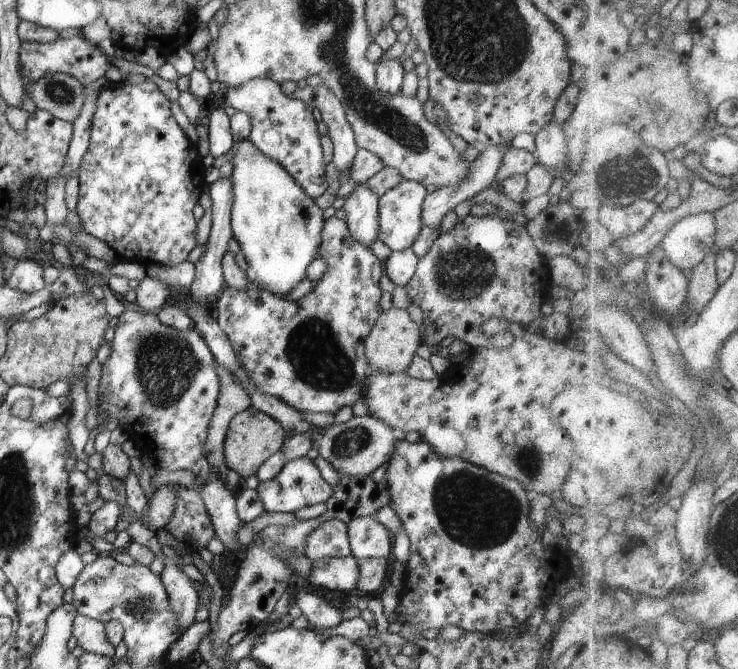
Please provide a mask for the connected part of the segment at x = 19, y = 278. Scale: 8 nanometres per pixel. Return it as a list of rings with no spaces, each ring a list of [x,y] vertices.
[[[24,256],[19,259],[12,275],[6,281],[10,289],[17,289],[22,293],[34,293],[45,288],[43,280],[44,268],[40,266],[38,257]]]

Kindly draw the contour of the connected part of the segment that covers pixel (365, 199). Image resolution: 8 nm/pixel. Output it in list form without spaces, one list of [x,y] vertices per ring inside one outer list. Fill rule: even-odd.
[[[358,183],[345,199],[346,223],[354,241],[365,246],[374,243],[379,234],[379,197],[367,186]]]

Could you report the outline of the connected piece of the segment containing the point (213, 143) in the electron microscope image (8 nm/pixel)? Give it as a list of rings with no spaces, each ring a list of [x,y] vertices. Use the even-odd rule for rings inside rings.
[[[216,106],[208,116],[208,138],[210,153],[214,158],[226,155],[235,141],[231,132],[231,118],[226,115],[224,106]]]

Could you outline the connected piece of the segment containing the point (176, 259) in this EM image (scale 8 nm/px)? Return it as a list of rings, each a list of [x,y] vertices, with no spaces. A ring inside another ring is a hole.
[[[147,79],[140,84],[128,84],[128,82],[109,82],[108,86],[104,86],[104,90],[100,90],[98,98],[96,98],[96,113],[94,114],[91,127],[91,136],[86,155],[82,158],[80,169],[78,170],[78,178],[80,179],[80,200],[76,206],[76,214],[80,217],[83,232],[90,234],[97,240],[103,241],[110,246],[119,260],[124,262],[146,264],[158,264],[168,267],[174,267],[187,260],[190,252],[197,246],[196,228],[197,222],[193,216],[193,209],[196,206],[199,197],[203,194],[203,187],[207,185],[205,182],[206,169],[203,166],[203,158],[199,156],[197,146],[187,138],[185,134],[172,116],[170,110],[170,102],[168,98],[158,89],[158,86],[152,79]]]

